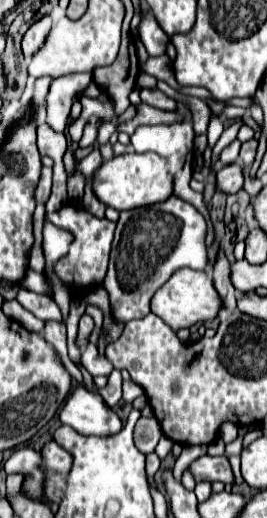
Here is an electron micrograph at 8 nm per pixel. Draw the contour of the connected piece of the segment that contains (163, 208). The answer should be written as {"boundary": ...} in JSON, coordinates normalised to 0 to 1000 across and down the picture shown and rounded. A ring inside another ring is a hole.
{"boundary":[[[637,376],[569,400],[457,407],[419,465],[412,515],[390,535],[419,612],[449,624],[479,624],[554,608],[569,566],[584,566],[652,523],[682,515],[757,523],[772,508],[772,427],[712,392]]]}

